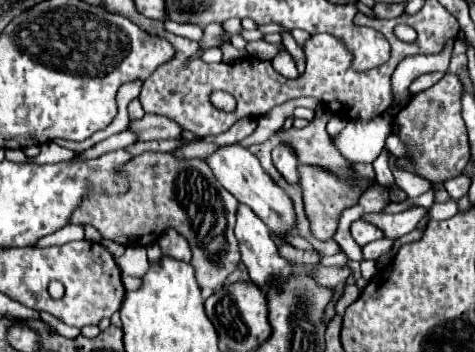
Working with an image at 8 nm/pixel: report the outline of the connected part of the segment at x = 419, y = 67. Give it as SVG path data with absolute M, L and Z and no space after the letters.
M458 34L446 43L444 50L438 56L424 56L424 54L410 56L410 58L404 58L396 66L396 70L392 74L392 104L386 110L388 114L398 112L400 106L406 104L406 100L410 98L408 86L412 84L414 78L418 78L418 76L422 76L426 72L434 72L434 70L442 70L442 72L448 70L452 48L457 39Z

